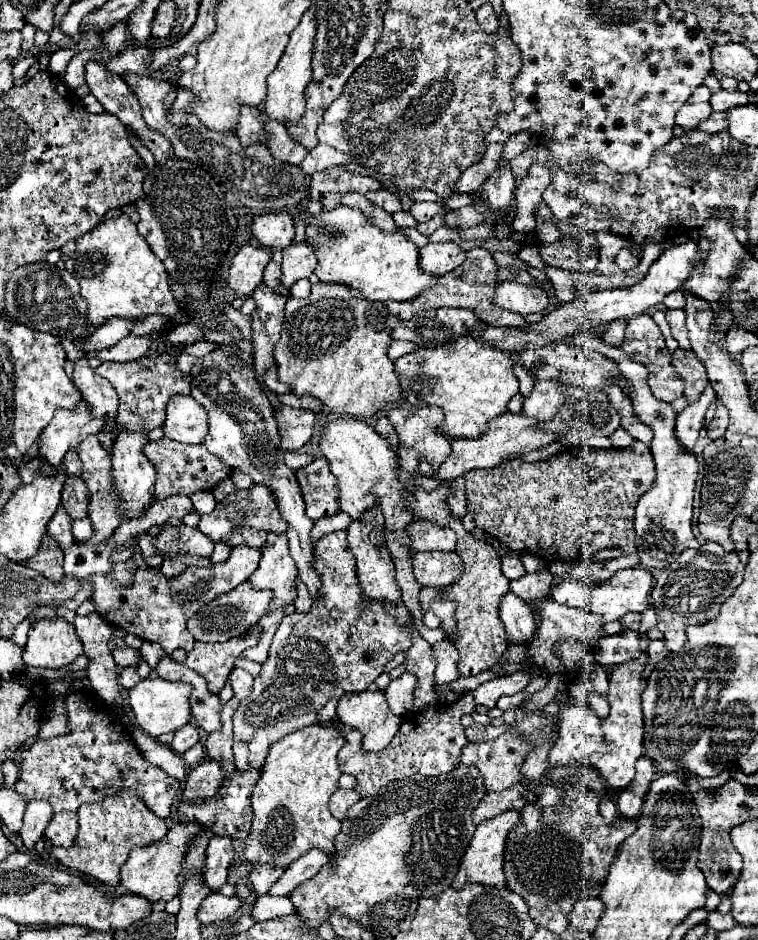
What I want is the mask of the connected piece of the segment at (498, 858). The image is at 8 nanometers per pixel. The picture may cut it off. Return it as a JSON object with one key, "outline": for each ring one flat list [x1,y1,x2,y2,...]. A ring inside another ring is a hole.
{"outline":[[504,812,492,820,484,820,476,832,474,832,474,838,470,842,470,846,466,848,466,854,460,862,460,868,458,868,458,874,452,882,452,888,460,890,464,888,466,884,482,884,482,886,496,886,496,888,502,888,504,886,504,872,502,872,502,862,504,862,504,846,506,846,506,836,508,832,520,822,520,814,518,812]]}

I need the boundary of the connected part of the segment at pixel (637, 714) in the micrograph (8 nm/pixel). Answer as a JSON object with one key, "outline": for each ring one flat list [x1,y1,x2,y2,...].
{"outline":[[642,654,637,659,630,660,626,664,618,664,618,666,612,668,610,692,608,692,610,714,602,720,602,734,604,734,604,742,608,746,608,752,606,754,592,754,586,762,579,764,598,770,600,776,604,776,604,782,610,788,616,788,616,790,624,790,632,782,634,764,642,756,644,722,642,722,640,696,646,688,646,680,642,680,642,672,644,672,644,666,647,662,645,656,645,654]]}

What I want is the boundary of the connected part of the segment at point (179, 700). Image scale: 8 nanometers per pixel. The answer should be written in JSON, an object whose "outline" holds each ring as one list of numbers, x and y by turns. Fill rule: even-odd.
{"outline":[[148,678,140,680,134,688,130,688,128,704,134,712,134,722,152,738,158,738,166,732,176,732,184,724,190,722,190,696,192,688,184,682,168,682,162,678]]}

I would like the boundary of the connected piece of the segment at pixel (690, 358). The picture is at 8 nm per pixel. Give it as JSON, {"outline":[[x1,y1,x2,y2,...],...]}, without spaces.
{"outline":[[676,350,672,358,674,358,674,360,672,360,674,370,676,370,676,372,684,378,684,382,686,382,684,396,686,396,688,404,692,404,692,400,696,400,696,396,700,396,700,392,704,392,704,384,708,382,706,368,702,366,702,362,696,358,694,352]]}

